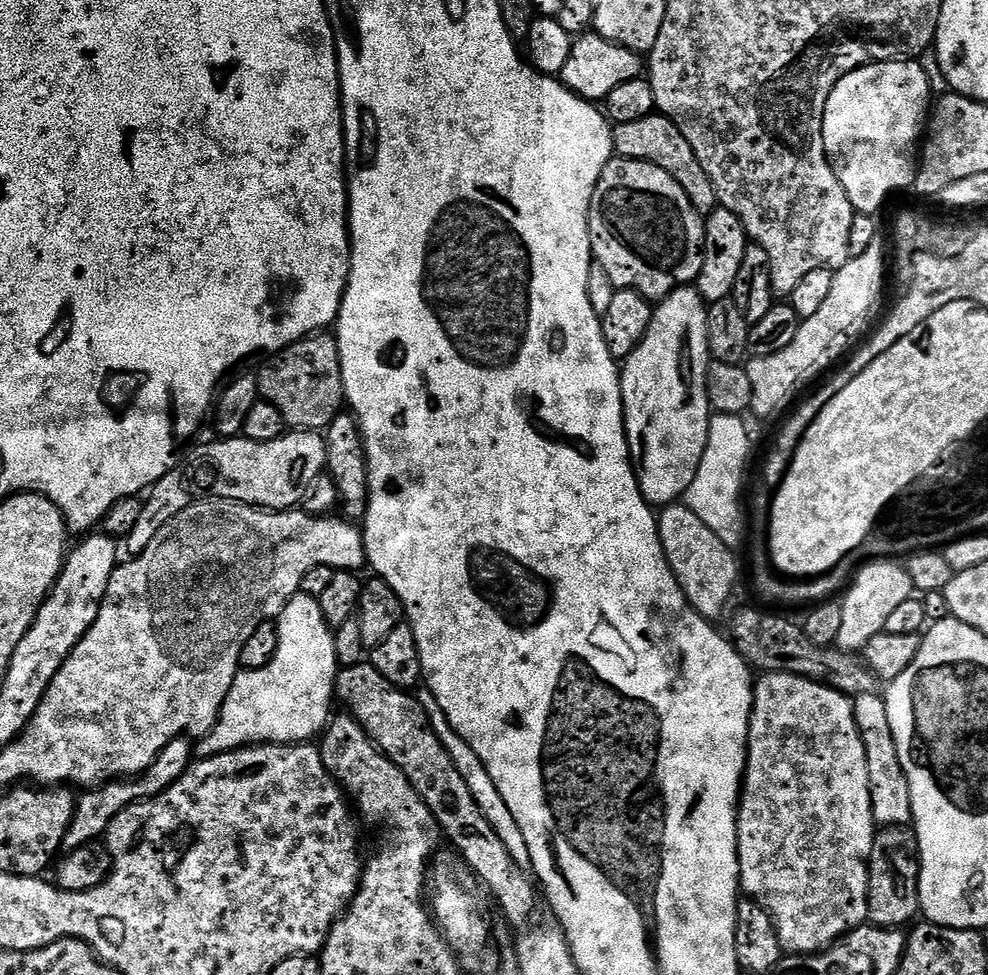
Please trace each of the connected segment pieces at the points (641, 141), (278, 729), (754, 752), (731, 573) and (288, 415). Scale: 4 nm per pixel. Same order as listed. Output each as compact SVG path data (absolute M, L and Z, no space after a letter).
M653 114L646 118L638 118L638 122L622 122L612 129L612 147L617 157L625 160L649 160L654 166L666 170L682 190L686 190L686 198L690 198L690 206L698 210L698 214L707 218L718 207L714 182L710 182L710 174L702 170L702 162L698 162L698 154L682 138L682 130L670 122L670 118Z
M303 594L288 601L276 629L278 650L274 658L261 668L237 672L218 722L195 745L197 757L217 756L253 744L303 744L323 733L333 711L332 704L334 708L338 671L334 630L322 614L319 599Z
M769 672L755 681L752 690L752 713L748 723L748 764L744 768L744 782L740 789L738 826L738 866L740 886L747 899L754 900L771 914L778 930L780 947L788 954L820 954L832 947L842 936L861 927L868 920L868 859L874 846L878 825L872 813L870 770L866 766L866 746L854 722L853 697L843 696L829 684L807 680L785 672Z
M683 502L661 507L656 525L662 542L662 550L666 554L666 562L670 566L674 578L682 586L688 604L705 620L715 621L715 616L723 614L724 607L727 606L728 599L731 598L732 591L736 588L736 579L740 576L736 556L732 553L735 551L726 542L722 542L722 538L718 538L718 534L714 534L714 530L710 530L710 526L706 526L706 522L702 522L702 518L698 518L698 514L694 514L694 510L690 510Z
M321 330L267 357L259 365L256 381L262 399L275 406L292 430L324 430L345 407L340 343L331 331Z

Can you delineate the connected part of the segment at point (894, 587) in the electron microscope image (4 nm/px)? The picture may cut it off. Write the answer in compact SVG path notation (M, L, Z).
M880 558L863 565L855 573L843 596L842 630L838 630L836 644L845 650L862 650L870 642L870 638L884 631L886 618L890 618L892 611L901 602L913 599L914 589L908 569L903 563Z

